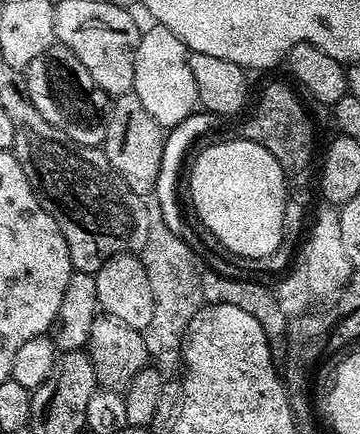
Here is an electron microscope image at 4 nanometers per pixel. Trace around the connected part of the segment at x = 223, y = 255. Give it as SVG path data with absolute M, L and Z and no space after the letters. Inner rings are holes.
M192 133L192 137L188 137L188 141L184 141L184 145L176 145L176 153L164 153L162 155L162 167L158 171L156 176L156 192L154 198L157 203L157 207L160 208L161 217L165 221L166 227L178 235L178 238L182 239L182 242L186 243L190 247L191 251L194 251L196 256L201 257L202 263L207 268L212 269L218 276L227 277L230 280L238 281L253 281L258 284L270 285L276 279L274 272L266 272L261 269L254 269L250 271L249 265L245 258L239 257L234 251L230 251L224 245L218 245L210 240L209 234L205 232L203 228L191 225L190 222L184 221L184 217L180 214L180 193L176 190L176 184L181 184L182 173L180 177L180 164L186 159L186 154L201 140L198 133Z

